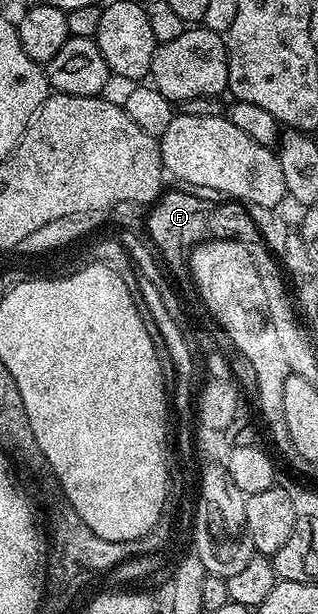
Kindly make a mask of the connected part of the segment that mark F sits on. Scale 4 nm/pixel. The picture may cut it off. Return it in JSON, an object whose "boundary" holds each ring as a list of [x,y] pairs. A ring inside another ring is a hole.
{"boundary":[[[177,189],[171,190],[170,193],[169,190],[162,192],[147,213],[150,237],[148,240],[169,269],[171,267],[188,270],[189,254],[193,246],[203,241],[257,243],[262,240],[256,219],[249,214],[252,212],[242,202],[232,199],[208,201],[205,198],[208,196],[198,195],[193,191],[185,192],[189,193],[180,193]]]}

